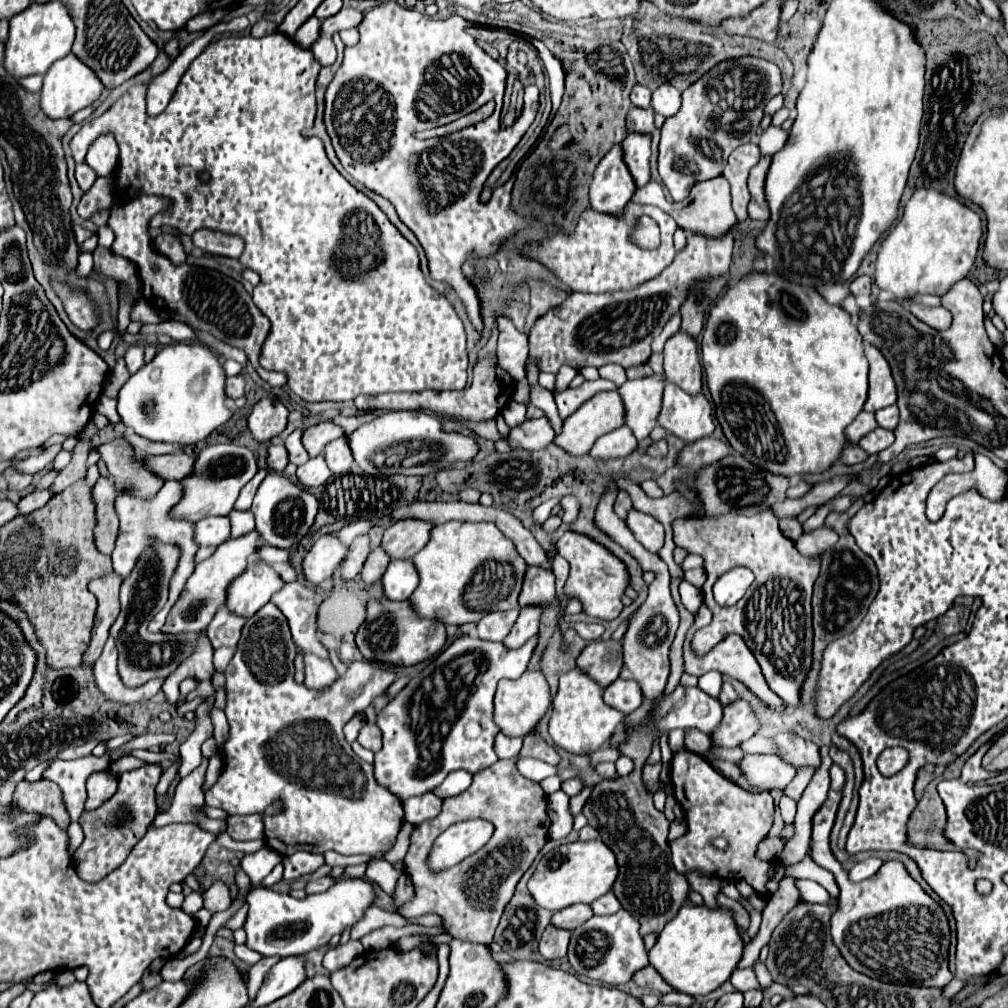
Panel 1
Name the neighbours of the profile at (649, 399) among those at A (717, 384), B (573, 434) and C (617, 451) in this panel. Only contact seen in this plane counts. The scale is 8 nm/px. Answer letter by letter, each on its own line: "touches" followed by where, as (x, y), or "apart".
A: apart
B: touches (622, 406)
C: touches (631, 432)

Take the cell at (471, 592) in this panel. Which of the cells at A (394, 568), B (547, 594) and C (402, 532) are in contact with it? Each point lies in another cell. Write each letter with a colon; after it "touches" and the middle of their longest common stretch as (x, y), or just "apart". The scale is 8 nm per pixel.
A: touches (418, 578)
B: touches (521, 587)
C: touches (424, 544)

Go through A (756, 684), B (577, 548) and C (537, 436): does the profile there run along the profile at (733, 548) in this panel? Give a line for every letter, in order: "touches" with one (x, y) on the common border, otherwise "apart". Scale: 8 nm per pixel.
A: touches (745, 644)
B: apart
C: apart

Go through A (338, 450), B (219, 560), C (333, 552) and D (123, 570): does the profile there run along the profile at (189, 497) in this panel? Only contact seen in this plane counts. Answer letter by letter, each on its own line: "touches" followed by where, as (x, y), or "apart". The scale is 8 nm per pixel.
A: apart
B: apart
C: apart
D: touches (175, 504)

